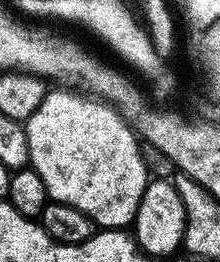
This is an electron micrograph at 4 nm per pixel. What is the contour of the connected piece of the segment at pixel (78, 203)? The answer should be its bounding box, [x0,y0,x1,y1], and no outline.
[26,90,150,229]

